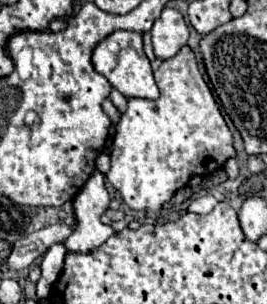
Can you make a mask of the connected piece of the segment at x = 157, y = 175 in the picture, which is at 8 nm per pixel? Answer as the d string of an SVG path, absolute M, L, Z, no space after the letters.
M181 47L177 55L165 59L161 67L155 71L155 81L161 89L159 99L129 99L127 111L121 115L117 125L117 133L113 137L111 151L111 171L107 173L107 181L121 193L123 201L131 209L159 211L163 203L167 203L181 187L189 183L193 175L209 175L215 169L223 167L229 157L235 157L231 131L225 125L225 119L213 99L211 89L203 81L195 55L189 47Z

